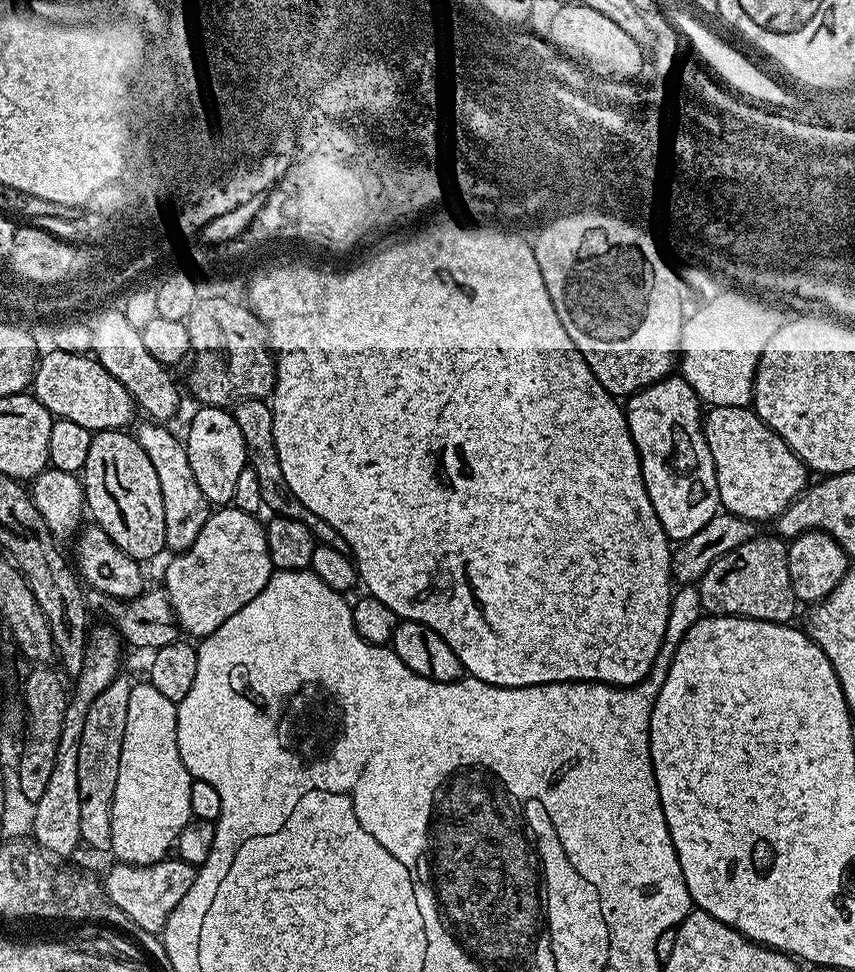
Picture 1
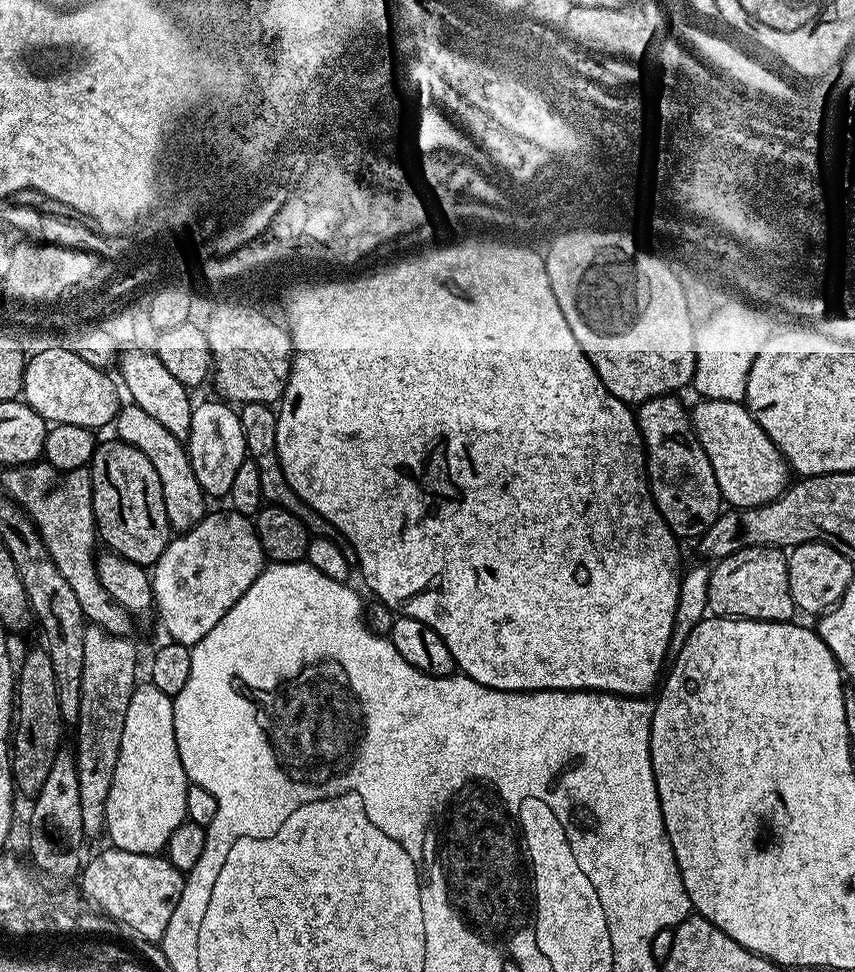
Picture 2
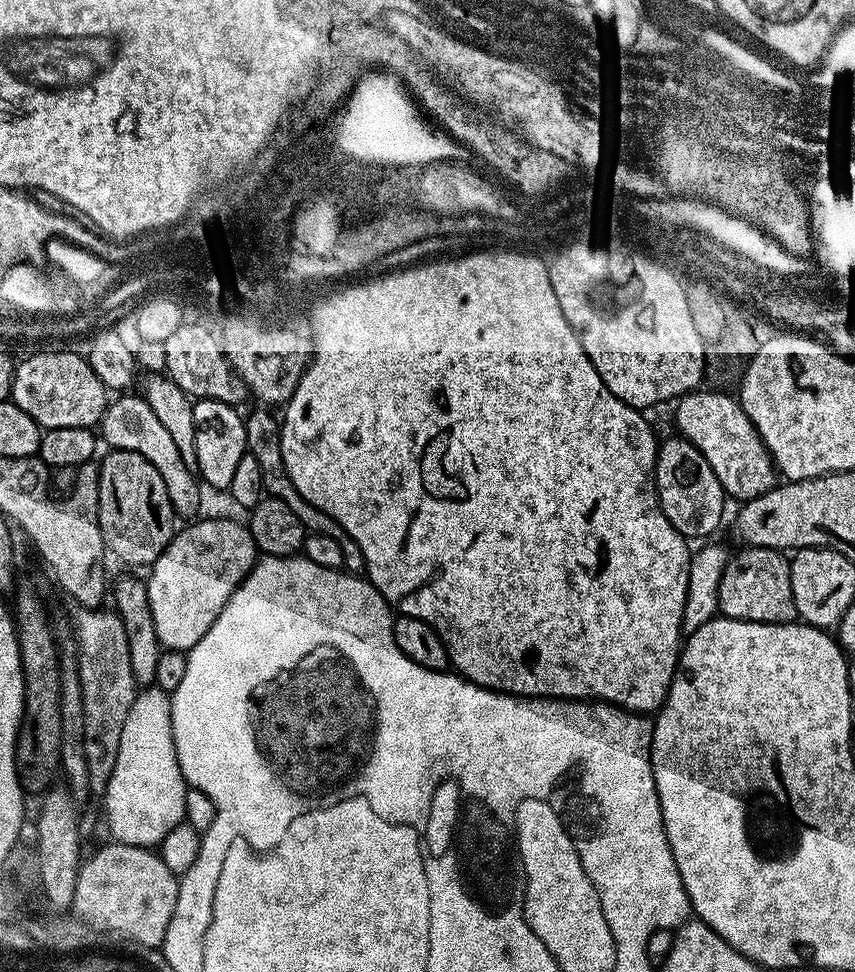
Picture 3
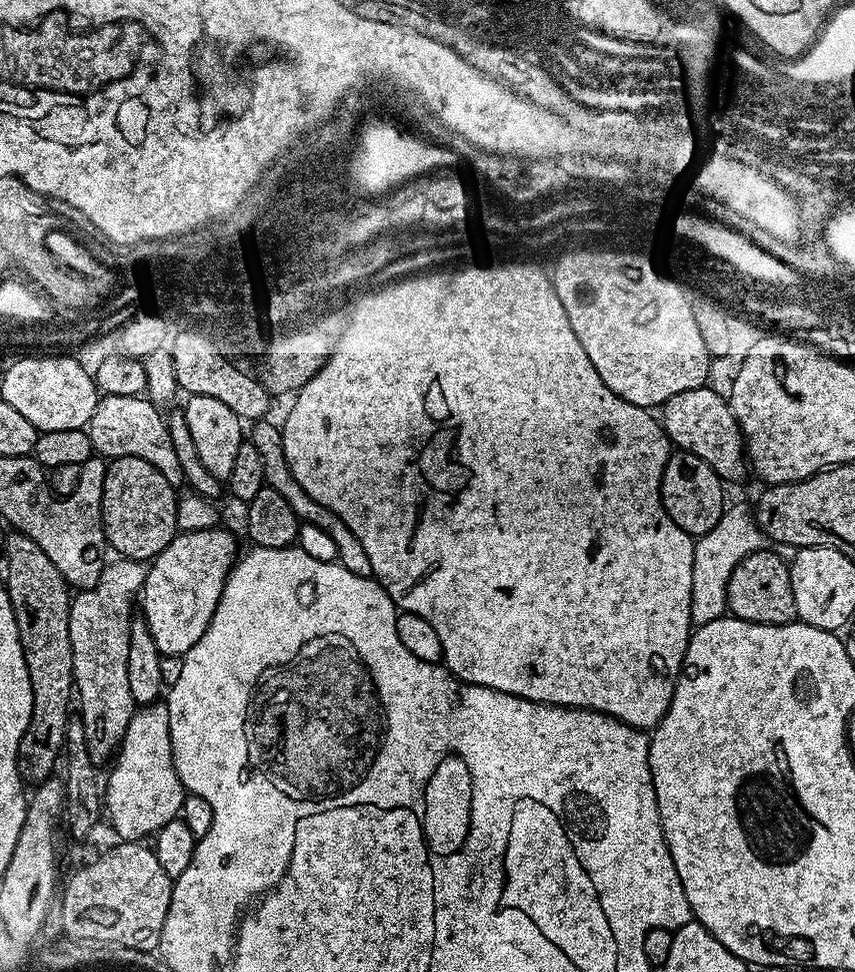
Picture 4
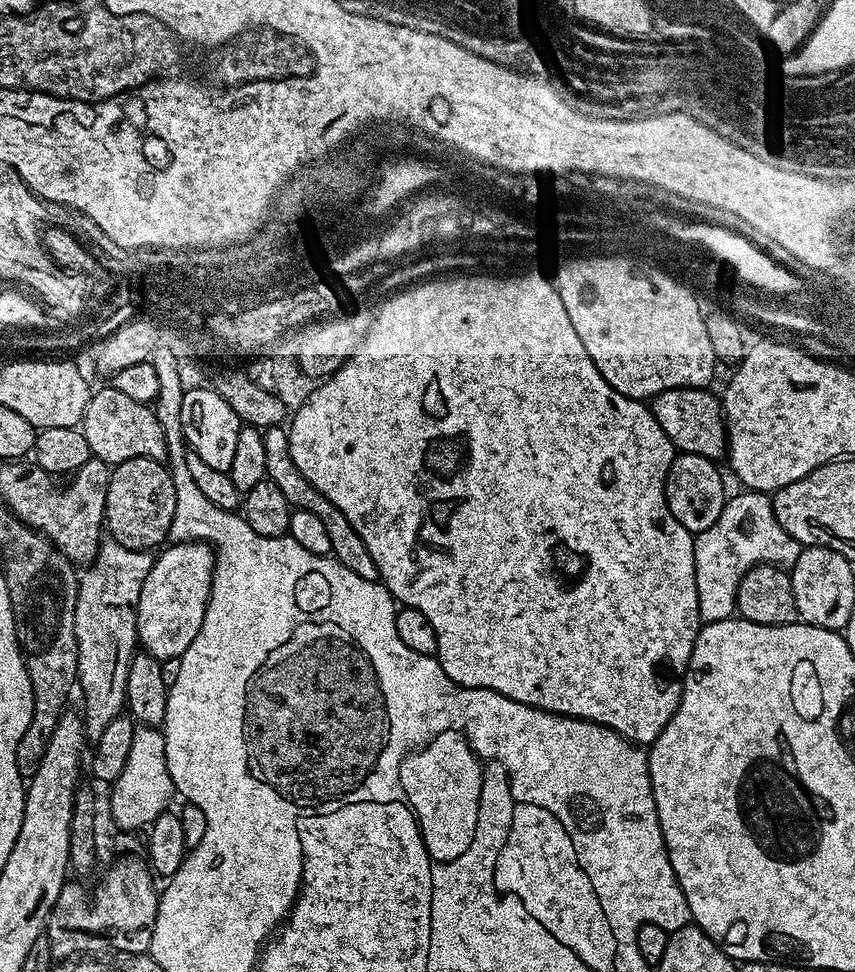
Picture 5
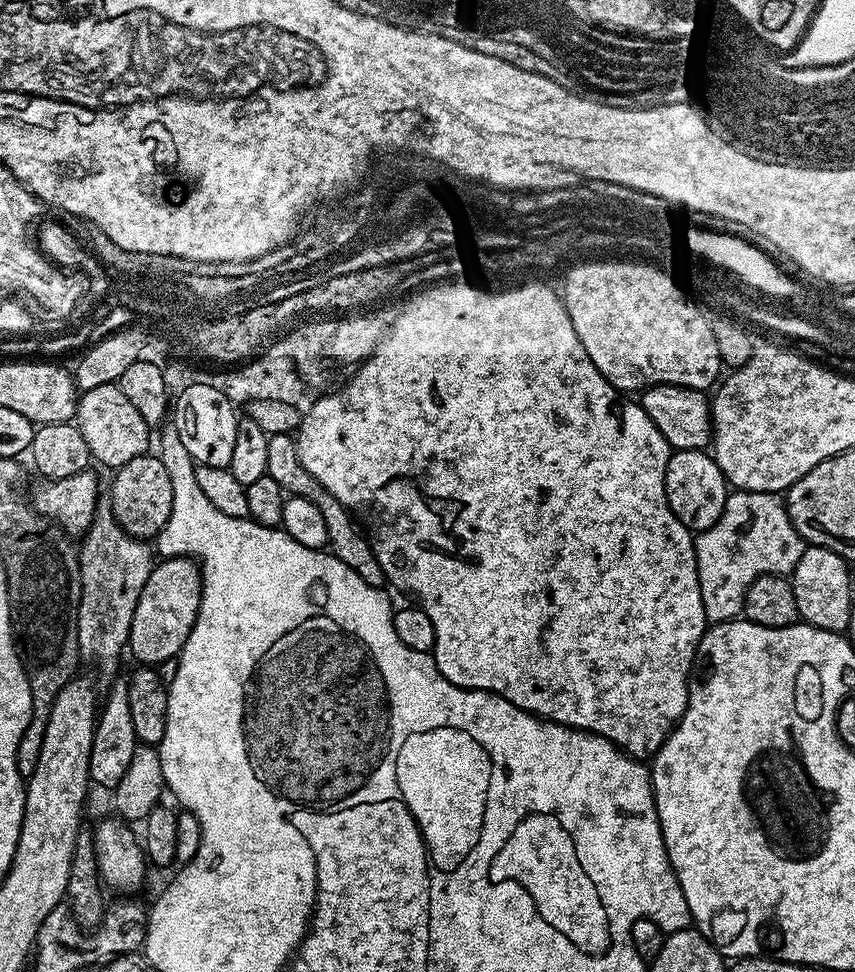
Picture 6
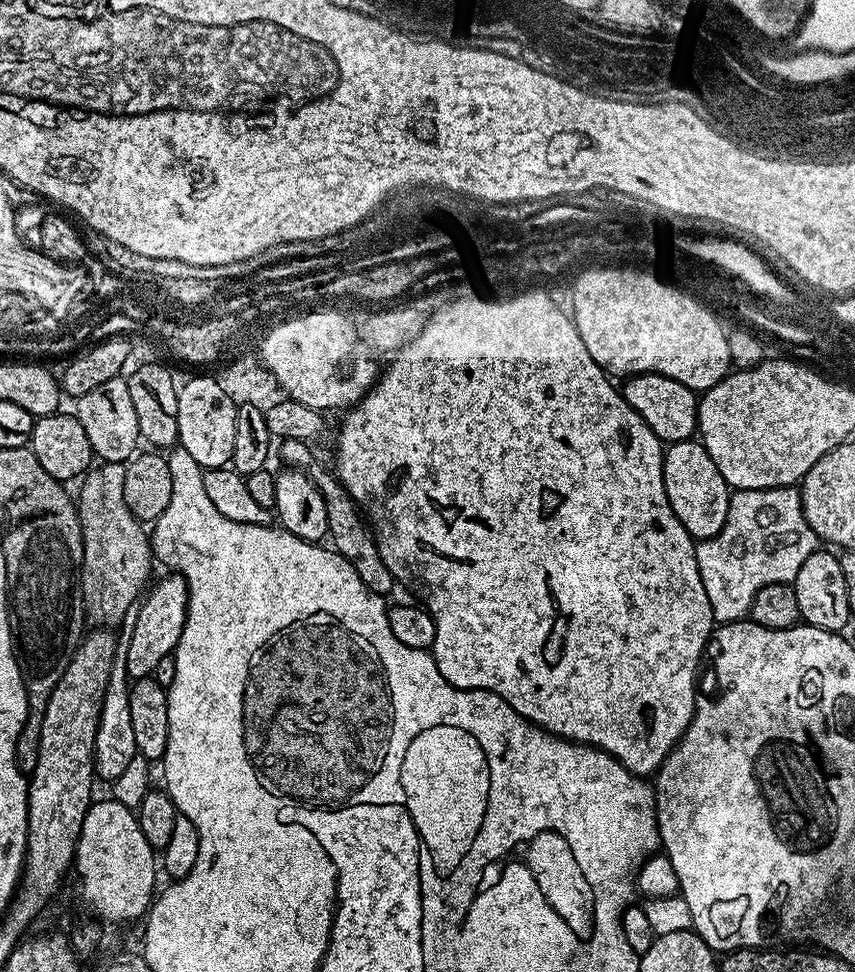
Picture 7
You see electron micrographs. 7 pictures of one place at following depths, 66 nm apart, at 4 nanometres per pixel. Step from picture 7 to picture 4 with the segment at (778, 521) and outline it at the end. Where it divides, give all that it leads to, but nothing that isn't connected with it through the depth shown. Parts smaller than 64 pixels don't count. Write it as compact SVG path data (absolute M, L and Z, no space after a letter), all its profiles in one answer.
M744 504L725 507L720 521L705 535L696 540L694 562L692 563L692 581L690 582L690 614L693 625L714 622L725 615L728 606L728 587L730 574L734 566L742 562L751 552L761 551L765 547L764 531L758 526L753 509Z

